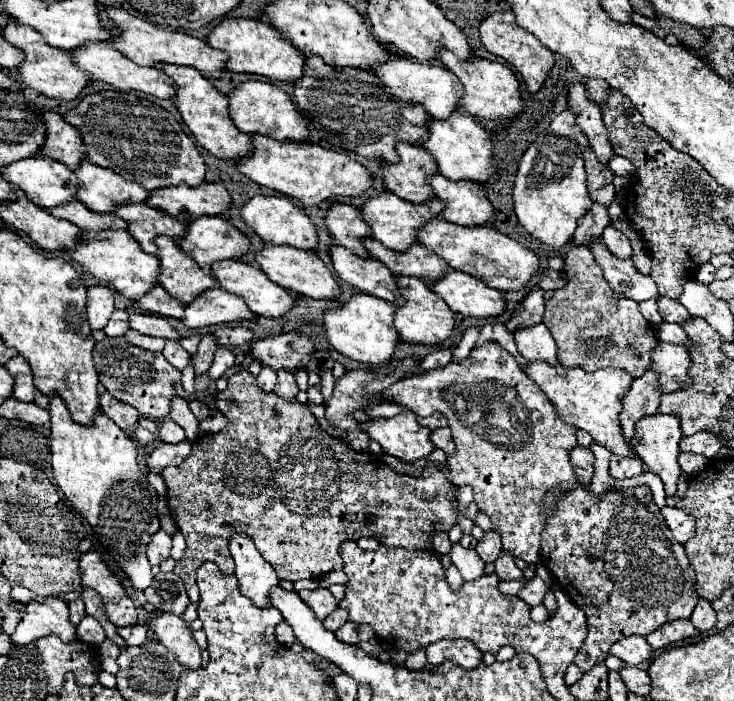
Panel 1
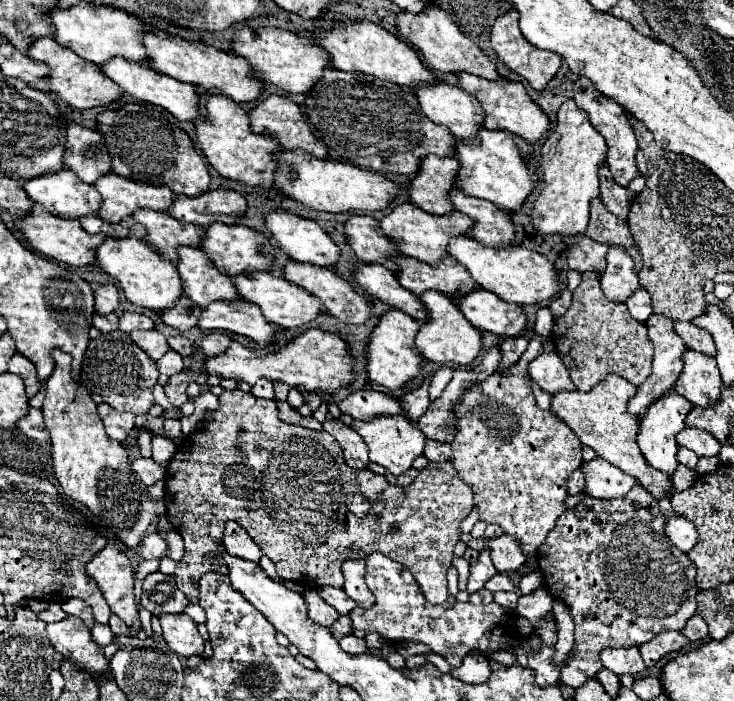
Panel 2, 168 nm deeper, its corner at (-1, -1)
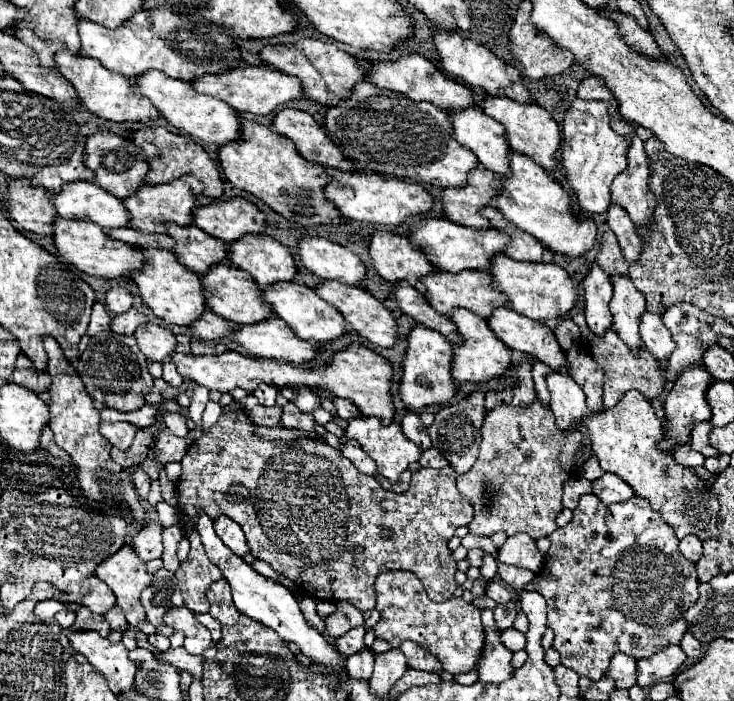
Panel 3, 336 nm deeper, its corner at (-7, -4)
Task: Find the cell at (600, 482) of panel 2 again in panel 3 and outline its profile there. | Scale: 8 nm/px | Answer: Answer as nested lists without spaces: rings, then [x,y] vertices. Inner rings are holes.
[[[604,472],[604,476],[598,478],[598,482],[592,482],[592,492],[604,504],[624,502],[624,500],[634,496],[630,486],[626,486],[626,482],[622,482],[622,478],[618,478],[616,474],[610,474],[610,472]]]

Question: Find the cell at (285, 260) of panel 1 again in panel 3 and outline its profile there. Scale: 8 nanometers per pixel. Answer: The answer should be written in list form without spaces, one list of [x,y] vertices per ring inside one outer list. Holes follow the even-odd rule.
[[[322,280],[316,288],[316,294],[320,294],[328,304],[332,304],[334,308],[340,310],[340,314],[344,316],[344,320],[366,340],[378,344],[378,346],[394,346],[396,342],[396,320],[392,316],[392,312],[382,304],[378,302],[368,290],[360,288],[360,286],[346,286],[346,284],[340,284],[340,282],[334,282],[334,280]]]

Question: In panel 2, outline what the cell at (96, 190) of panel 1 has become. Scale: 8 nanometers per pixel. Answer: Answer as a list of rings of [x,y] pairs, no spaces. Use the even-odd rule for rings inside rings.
[[[116,173],[100,177],[94,187],[102,195],[102,207],[98,215],[108,223],[120,223],[124,217],[130,217],[144,207],[154,211],[168,211],[174,201],[174,191],[168,187],[140,185]]]

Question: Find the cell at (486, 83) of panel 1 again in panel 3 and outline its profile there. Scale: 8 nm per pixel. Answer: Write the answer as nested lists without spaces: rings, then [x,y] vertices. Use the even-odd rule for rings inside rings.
[[[486,94],[480,102],[480,108],[492,116],[494,120],[498,120],[504,130],[506,130],[506,138],[508,144],[514,152],[526,154],[528,158],[532,158],[536,164],[540,164],[546,170],[554,170],[556,162],[554,162],[554,152],[560,146],[560,128],[554,122],[554,118],[538,104],[534,102],[514,102],[512,98],[502,98],[502,96],[490,96]]]

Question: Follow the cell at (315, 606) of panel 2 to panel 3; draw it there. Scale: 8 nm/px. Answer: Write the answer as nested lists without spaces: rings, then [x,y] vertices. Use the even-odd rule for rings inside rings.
[[[334,612],[334,614],[330,614],[330,616],[322,618],[322,620],[324,620],[324,626],[326,626],[328,636],[332,636],[332,638],[344,636],[352,628],[350,622],[348,622],[348,618],[344,614],[340,614],[340,612]]]

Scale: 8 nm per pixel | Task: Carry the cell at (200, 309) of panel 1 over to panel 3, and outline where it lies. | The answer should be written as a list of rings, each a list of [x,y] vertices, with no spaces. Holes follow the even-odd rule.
[[[270,316],[256,324],[236,326],[230,330],[230,338],[256,358],[300,364],[316,356],[314,344],[298,338],[278,316]]]

